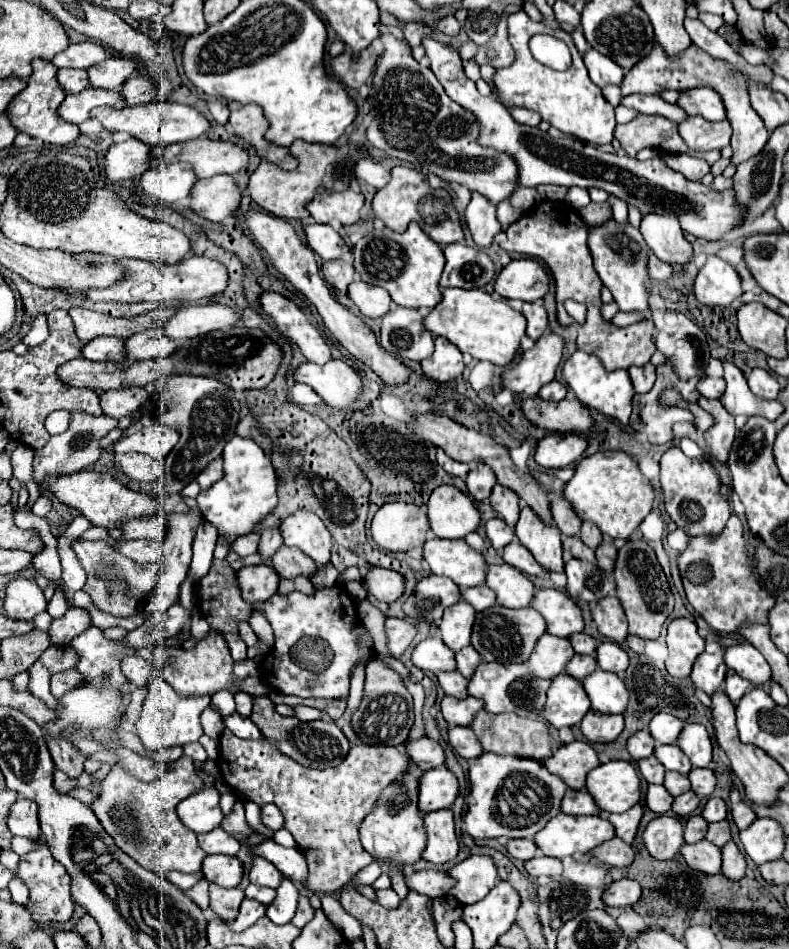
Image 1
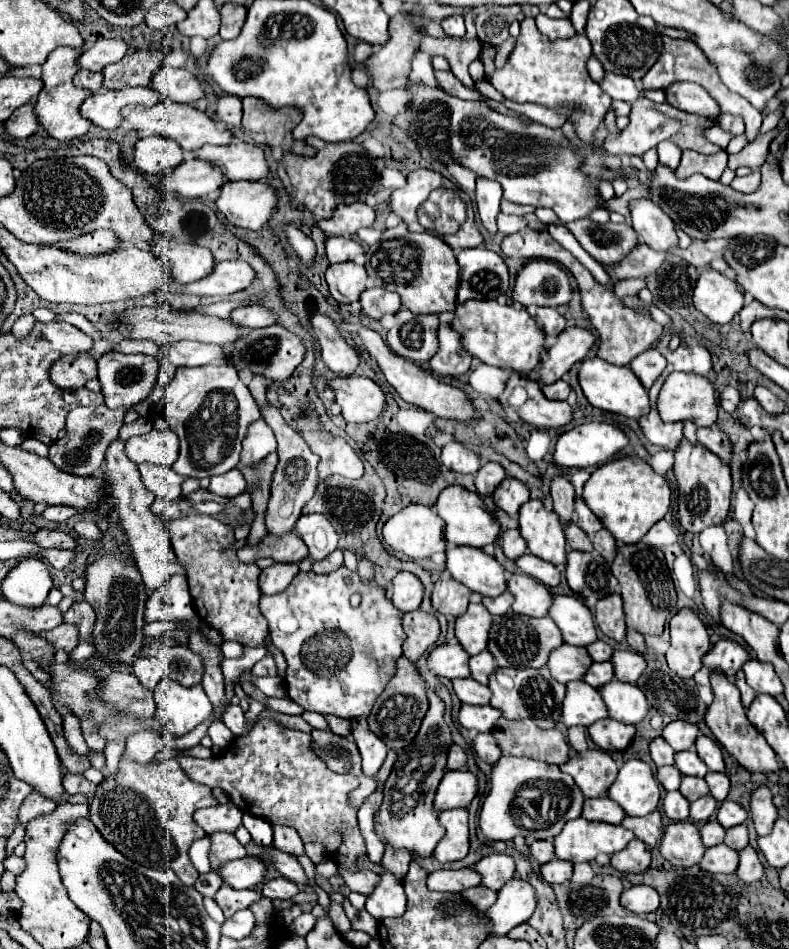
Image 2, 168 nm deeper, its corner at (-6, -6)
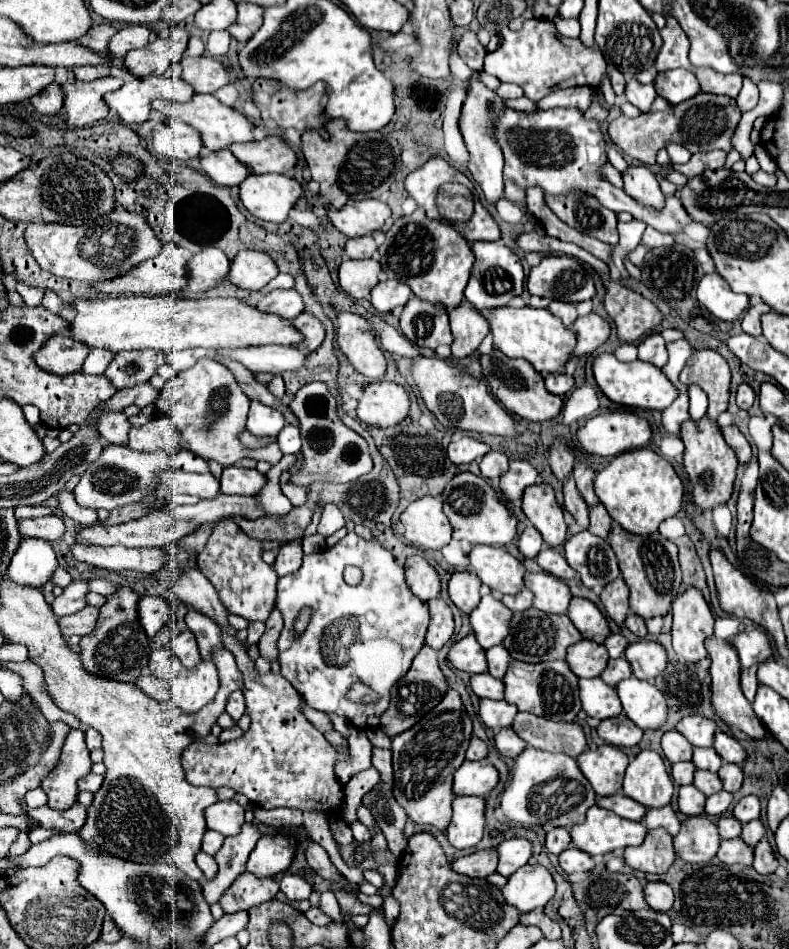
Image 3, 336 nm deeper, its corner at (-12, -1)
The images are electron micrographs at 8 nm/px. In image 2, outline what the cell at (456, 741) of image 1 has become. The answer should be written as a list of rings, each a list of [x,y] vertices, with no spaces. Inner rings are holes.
[[[477,734],[473,738],[473,748],[475,748],[477,756],[481,760],[485,760],[487,764],[495,764],[495,760],[501,758],[501,748],[499,748],[499,744],[495,744],[493,734]]]

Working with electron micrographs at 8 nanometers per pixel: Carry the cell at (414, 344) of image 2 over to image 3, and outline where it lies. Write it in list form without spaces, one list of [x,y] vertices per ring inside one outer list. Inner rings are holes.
[[[411,297],[401,313],[401,331],[413,345],[421,349],[435,351],[441,343],[453,343],[445,307],[425,303],[417,297]]]

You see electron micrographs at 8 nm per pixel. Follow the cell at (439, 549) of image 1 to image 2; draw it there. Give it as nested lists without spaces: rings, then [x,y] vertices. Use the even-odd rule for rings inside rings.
[[[449,546],[447,548],[447,572],[451,578],[465,584],[469,590],[481,596],[499,596],[507,592],[505,568],[479,548]]]

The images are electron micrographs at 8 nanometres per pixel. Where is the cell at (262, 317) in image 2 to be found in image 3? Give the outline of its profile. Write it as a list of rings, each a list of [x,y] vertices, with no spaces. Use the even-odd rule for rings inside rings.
[[[277,289],[267,293],[257,307],[259,311],[279,315],[281,319],[295,319],[303,311],[303,299],[295,289],[287,289],[287,291]]]

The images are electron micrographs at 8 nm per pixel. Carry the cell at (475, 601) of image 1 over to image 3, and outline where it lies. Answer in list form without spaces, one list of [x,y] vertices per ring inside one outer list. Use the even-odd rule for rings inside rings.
[[[521,589],[517,595],[513,597],[503,597],[501,599],[511,611],[525,611],[531,607],[531,601],[533,601],[533,593],[529,589]]]

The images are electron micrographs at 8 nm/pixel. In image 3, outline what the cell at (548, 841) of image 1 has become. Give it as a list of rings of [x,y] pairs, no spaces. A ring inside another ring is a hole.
[[[593,805],[587,811],[585,821],[575,825],[569,833],[573,847],[589,855],[605,855],[629,845],[641,845],[647,829],[639,821],[623,819]]]

